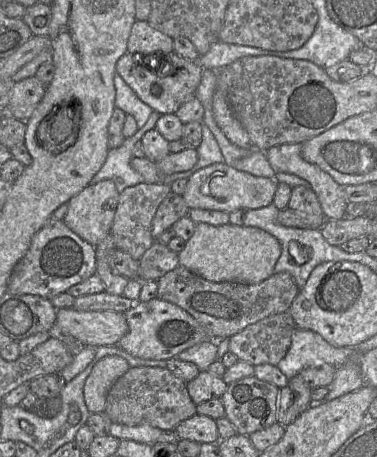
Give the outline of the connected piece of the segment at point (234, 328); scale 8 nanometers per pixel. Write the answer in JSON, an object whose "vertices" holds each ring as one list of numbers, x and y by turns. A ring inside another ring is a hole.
{"vertices":[[178,265,157,280,156,298,173,303,190,314,206,331,210,339,224,339,239,333,248,325,266,317,289,311,299,293,299,287,287,272,273,273,256,284,210,282]]}

